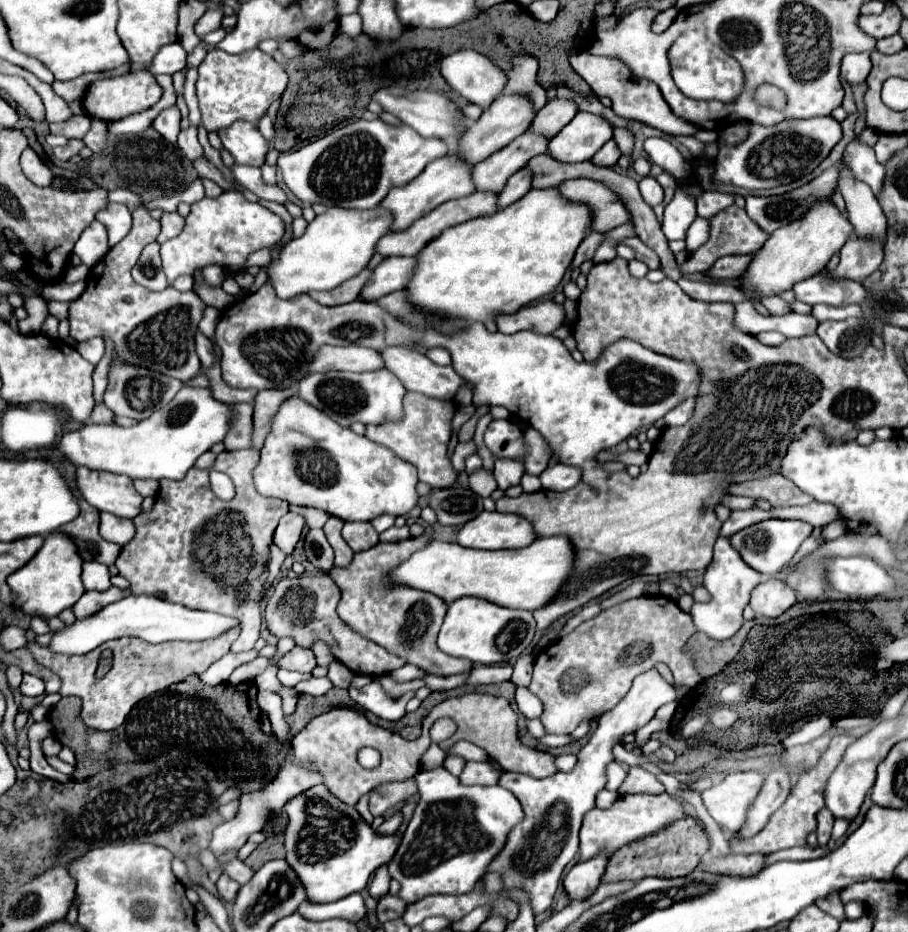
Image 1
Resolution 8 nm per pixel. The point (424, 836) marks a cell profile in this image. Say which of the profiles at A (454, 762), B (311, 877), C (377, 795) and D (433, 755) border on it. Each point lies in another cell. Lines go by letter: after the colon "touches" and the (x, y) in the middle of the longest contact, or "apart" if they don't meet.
A: touches (448, 771)
B: touches (395, 850)
C: touches (416, 784)
D: touches (431, 768)

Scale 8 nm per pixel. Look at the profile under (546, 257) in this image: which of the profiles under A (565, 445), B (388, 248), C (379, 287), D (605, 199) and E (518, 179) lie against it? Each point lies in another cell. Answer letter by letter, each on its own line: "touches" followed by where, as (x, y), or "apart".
A: touches (477, 321)
B: touches (452, 227)
C: touches (411, 273)
D: touches (576, 203)
E: touches (515, 200)

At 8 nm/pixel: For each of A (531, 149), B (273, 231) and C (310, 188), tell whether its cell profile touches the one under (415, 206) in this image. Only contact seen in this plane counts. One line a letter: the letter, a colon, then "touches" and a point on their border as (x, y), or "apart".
A: touches (471, 180)
B: apart
C: touches (413, 178)

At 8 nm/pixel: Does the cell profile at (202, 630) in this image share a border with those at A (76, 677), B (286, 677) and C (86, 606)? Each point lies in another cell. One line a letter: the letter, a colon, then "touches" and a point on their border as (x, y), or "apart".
A: touches (142, 640)
B: apart
C: touches (102, 608)

